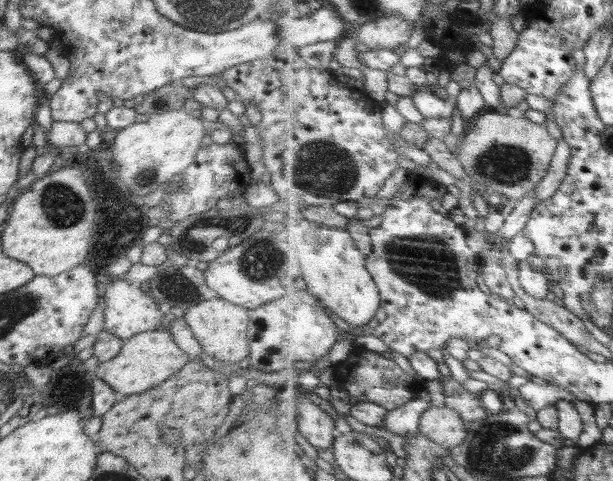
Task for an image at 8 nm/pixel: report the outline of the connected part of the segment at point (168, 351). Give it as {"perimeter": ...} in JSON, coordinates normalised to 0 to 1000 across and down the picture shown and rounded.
{"perimeter":[[[235,688],[215,696],[202,707],[194,734],[178,751],[162,753],[153,778],[166,788],[183,811],[199,823],[233,817],[266,796],[289,775],[303,755],[308,755],[310,738],[302,734],[285,713],[282,699],[274,688]]]}

